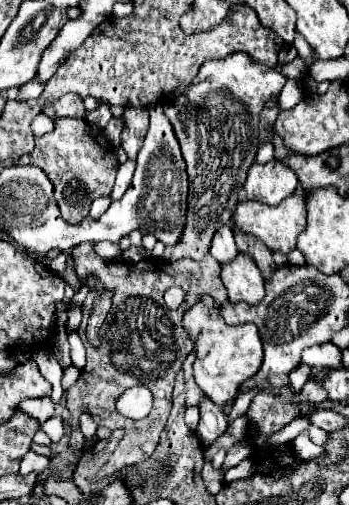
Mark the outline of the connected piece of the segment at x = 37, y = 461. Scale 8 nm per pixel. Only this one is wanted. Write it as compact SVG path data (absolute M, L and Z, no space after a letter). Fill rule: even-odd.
M29 451L29 453L23 457L23 461L21 461L21 469L19 469L19 473L21 473L21 475L33 473L33 471L39 471L39 473L41 473L41 471L45 471L47 467L49 467L49 459L47 459L47 457Z

